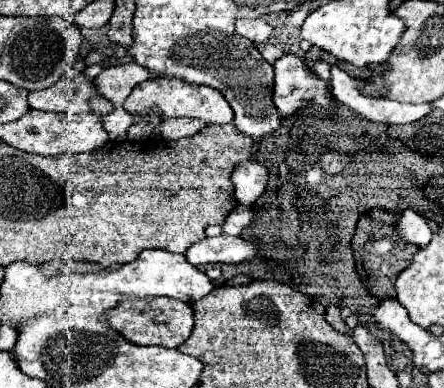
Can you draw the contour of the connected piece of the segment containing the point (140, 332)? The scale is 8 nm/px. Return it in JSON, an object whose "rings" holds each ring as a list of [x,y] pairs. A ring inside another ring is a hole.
{"rings":[[[149,297],[147,303],[135,303],[131,299],[125,299],[109,311],[109,325],[137,345],[179,347],[193,331],[193,309],[191,305],[171,297]]]}

